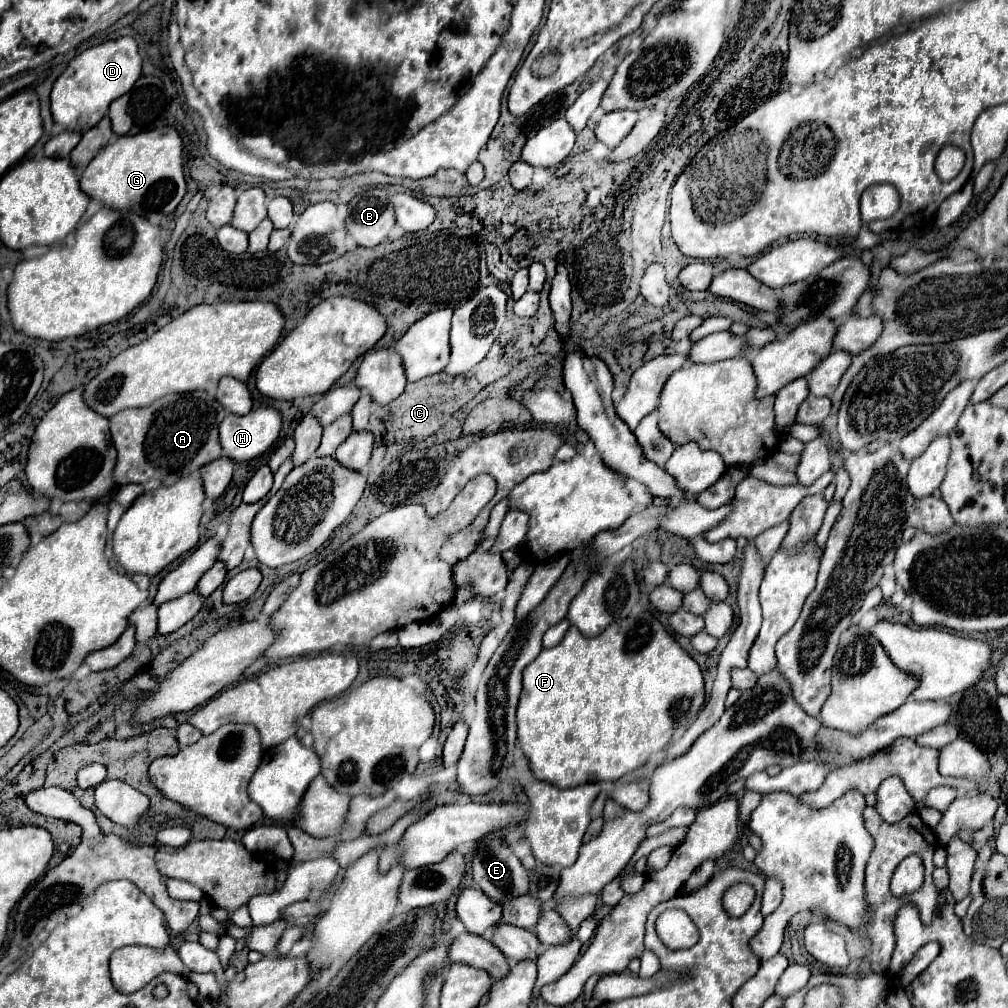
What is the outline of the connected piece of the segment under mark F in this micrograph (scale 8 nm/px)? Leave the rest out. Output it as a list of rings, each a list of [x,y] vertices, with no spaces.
[[[640,611],[638,615],[630,615],[622,621],[614,621],[608,625],[598,637],[580,637],[580,631],[576,627],[570,627],[562,639],[560,645],[552,649],[542,649],[542,653],[524,669],[524,687],[522,695],[518,701],[518,711],[516,711],[516,721],[518,721],[518,745],[524,757],[530,761],[530,769],[536,779],[546,781],[556,787],[578,787],[588,781],[616,781],[622,775],[642,767],[650,755],[660,753],[672,739],[676,725],[684,721],[684,717],[690,711],[690,705],[694,703],[694,709],[698,709],[704,703],[704,679],[700,673],[698,663],[672,639],[672,635],[664,629],[664,625],[650,613],[650,611]]]

